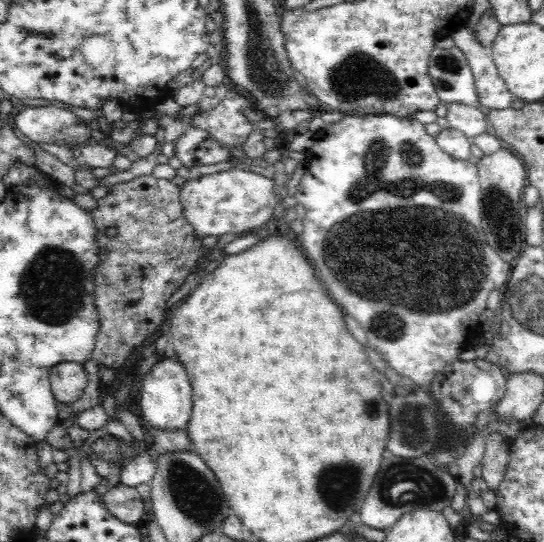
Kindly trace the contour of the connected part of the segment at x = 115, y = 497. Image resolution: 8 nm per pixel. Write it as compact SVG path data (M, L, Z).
M113 481L103 497L108 512L126 524L136 523L149 515L148 506L144 503L135 487L126 487Z

